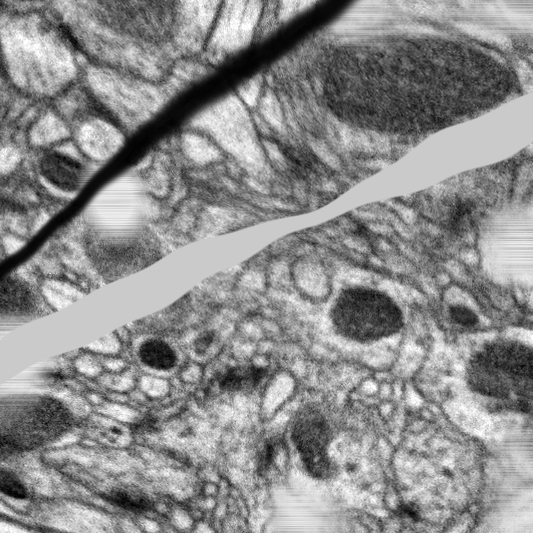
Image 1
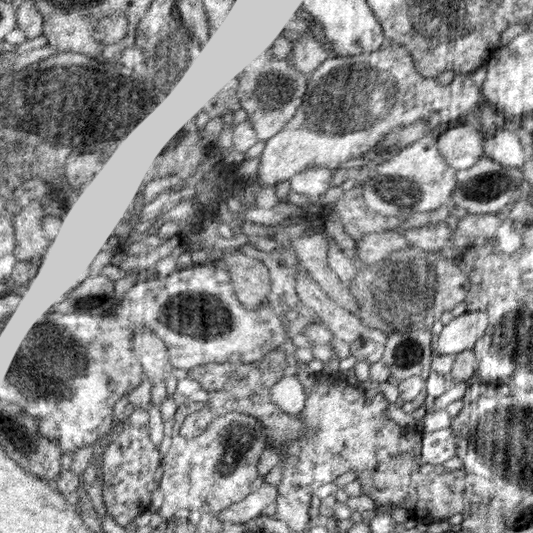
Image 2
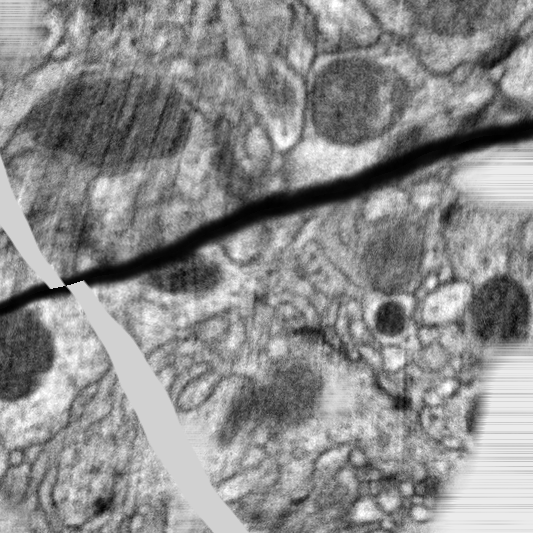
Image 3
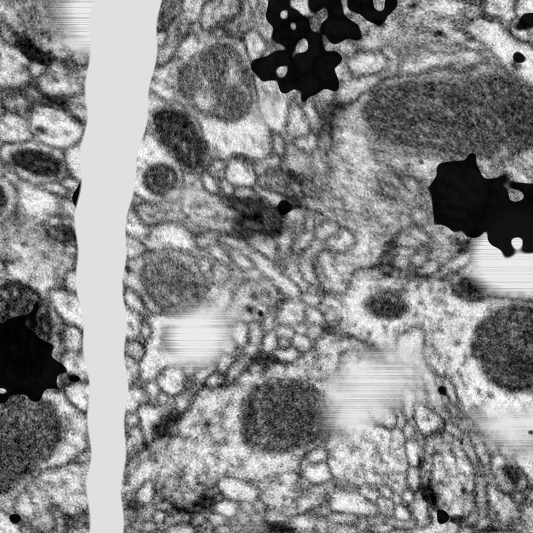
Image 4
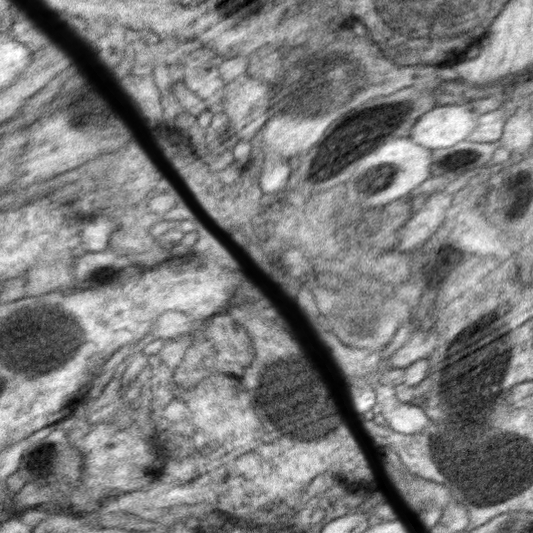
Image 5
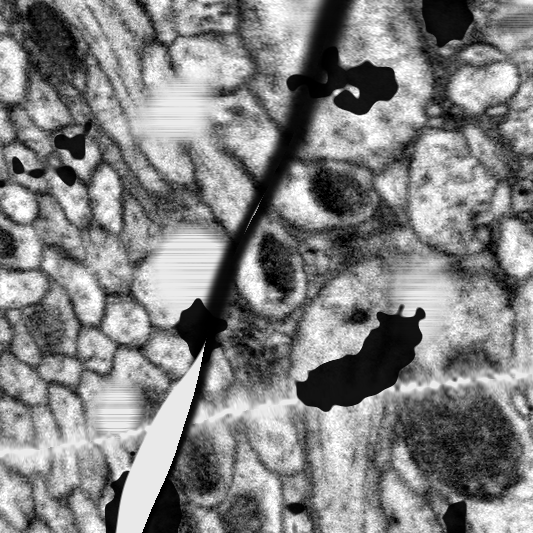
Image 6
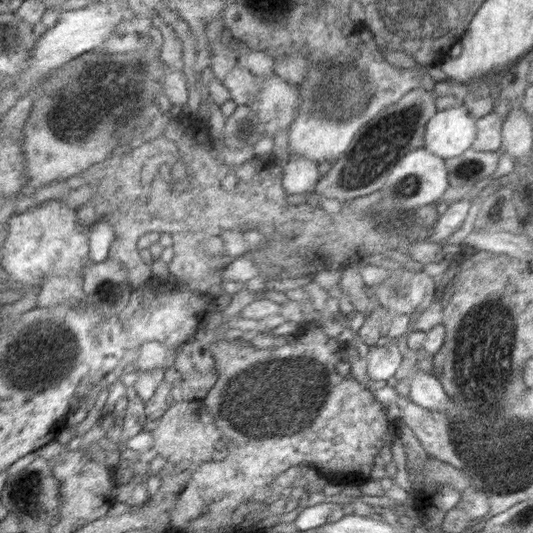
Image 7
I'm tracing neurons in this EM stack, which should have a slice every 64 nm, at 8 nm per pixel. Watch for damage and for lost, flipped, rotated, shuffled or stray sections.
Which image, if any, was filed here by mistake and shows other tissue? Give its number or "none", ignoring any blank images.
6

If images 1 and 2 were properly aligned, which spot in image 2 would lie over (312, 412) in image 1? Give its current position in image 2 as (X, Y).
(244, 416)

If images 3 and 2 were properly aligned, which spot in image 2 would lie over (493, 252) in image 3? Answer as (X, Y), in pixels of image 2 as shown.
(511, 287)

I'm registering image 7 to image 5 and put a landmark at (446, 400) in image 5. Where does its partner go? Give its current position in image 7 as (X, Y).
(460, 374)

